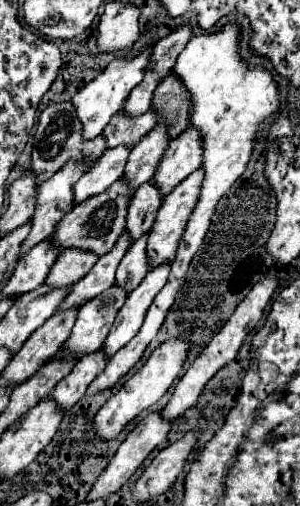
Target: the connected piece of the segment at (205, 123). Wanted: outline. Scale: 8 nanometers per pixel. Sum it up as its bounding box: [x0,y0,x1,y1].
[87,23,281,395]

